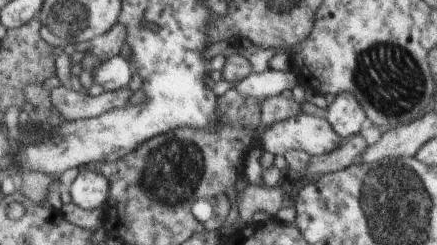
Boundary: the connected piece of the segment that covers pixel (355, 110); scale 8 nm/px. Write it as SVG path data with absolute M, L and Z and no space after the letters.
M338 93L327 109L326 120L343 140L350 135L359 133L361 125L365 121L366 111L361 105L361 101L352 93Z

